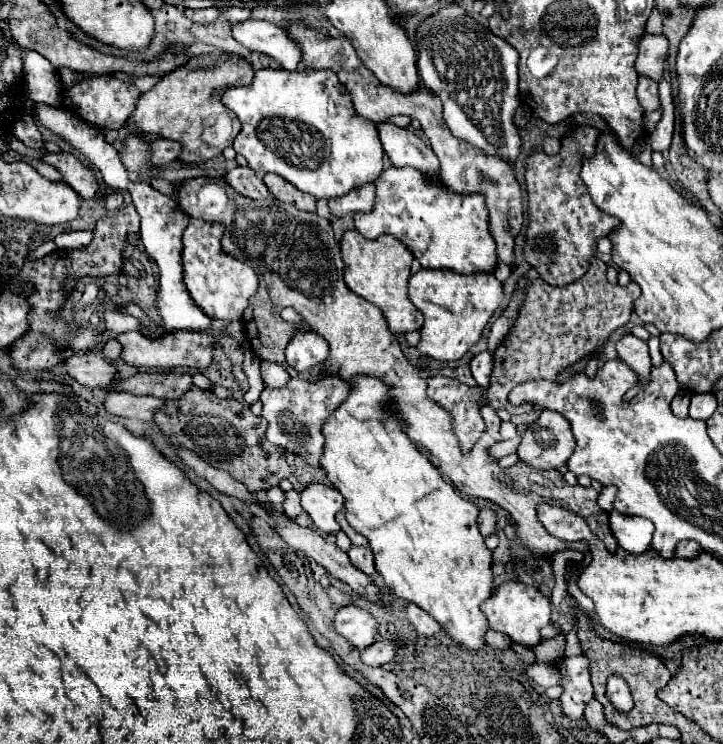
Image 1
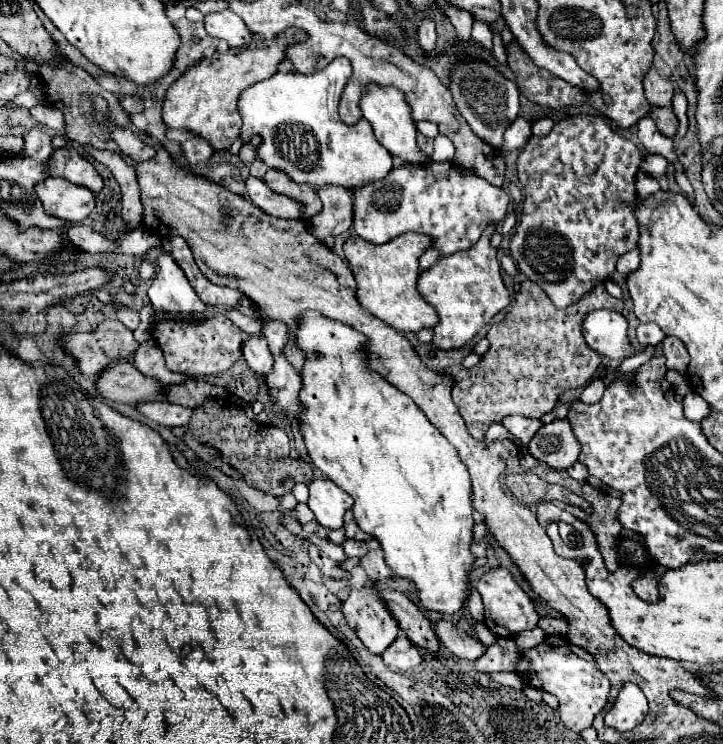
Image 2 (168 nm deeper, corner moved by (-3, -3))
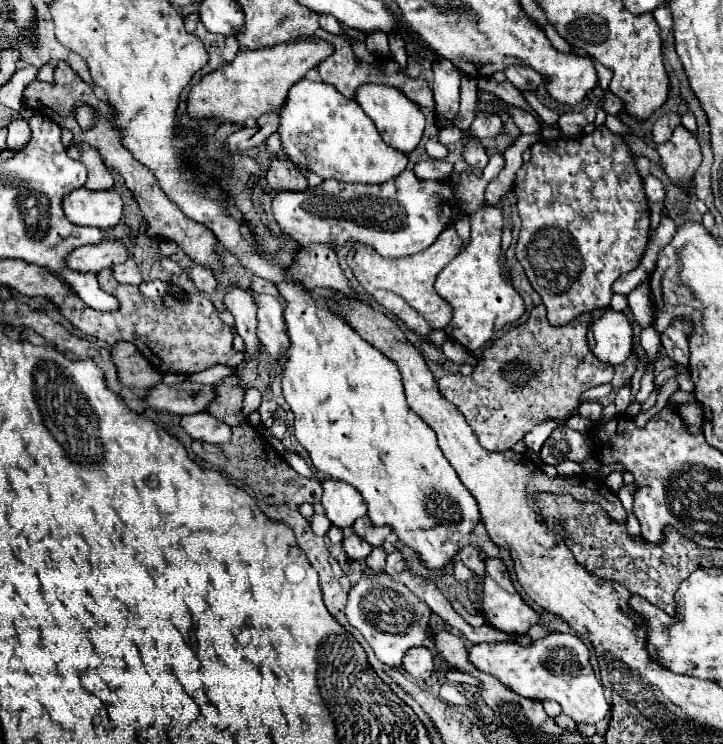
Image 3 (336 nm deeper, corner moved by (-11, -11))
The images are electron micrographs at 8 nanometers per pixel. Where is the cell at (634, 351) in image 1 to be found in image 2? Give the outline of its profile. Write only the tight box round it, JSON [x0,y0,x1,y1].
[583,309,637,359]

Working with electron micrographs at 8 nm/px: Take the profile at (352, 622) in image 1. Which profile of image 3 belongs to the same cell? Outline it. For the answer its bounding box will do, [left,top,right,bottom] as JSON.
[345,547,437,667]

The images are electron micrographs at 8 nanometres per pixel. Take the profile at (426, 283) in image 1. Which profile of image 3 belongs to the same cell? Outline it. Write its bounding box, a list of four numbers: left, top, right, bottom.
[437,207,525,351]

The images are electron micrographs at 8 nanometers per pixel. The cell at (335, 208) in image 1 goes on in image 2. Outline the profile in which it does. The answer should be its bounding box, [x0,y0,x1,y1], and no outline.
[309,187,355,241]

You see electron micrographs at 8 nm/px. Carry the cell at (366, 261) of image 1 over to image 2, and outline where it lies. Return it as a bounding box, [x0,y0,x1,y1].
[345,233,439,333]

